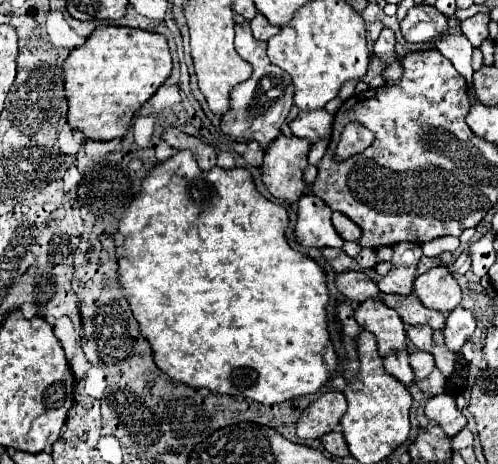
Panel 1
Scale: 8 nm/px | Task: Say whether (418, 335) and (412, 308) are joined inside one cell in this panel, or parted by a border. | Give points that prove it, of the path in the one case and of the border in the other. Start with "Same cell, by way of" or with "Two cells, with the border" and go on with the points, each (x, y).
Two cells, with the border (406, 327), (428, 324), (434, 331)

